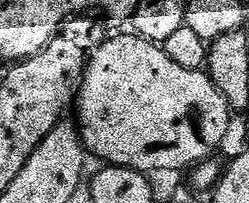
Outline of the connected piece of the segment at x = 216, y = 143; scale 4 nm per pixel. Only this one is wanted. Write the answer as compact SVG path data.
M111 37L102 40L93 50L75 94L75 125L86 150L105 165L118 165L146 175L173 173L176 169L189 171L199 162L210 160L229 133L231 110L208 72L179 67L160 44L143 37Z

